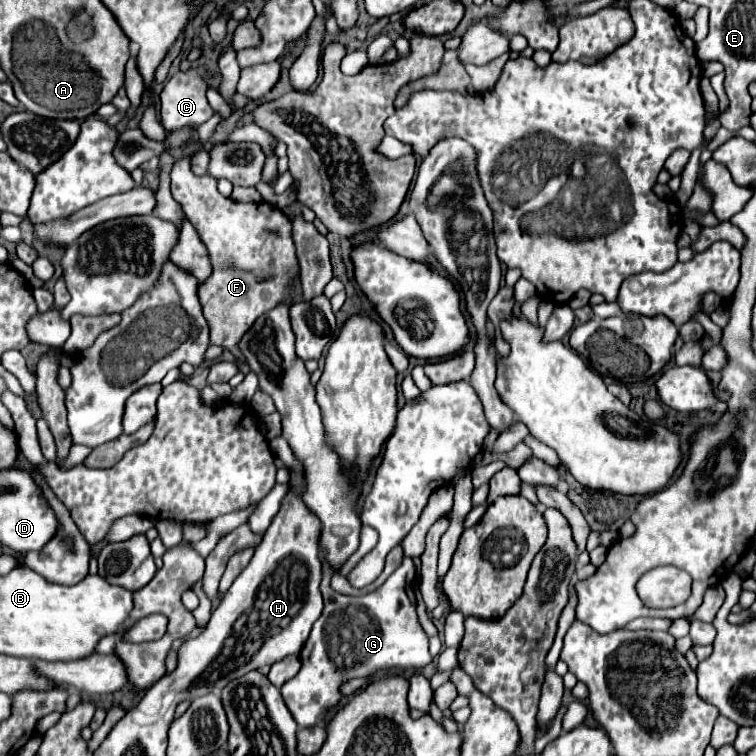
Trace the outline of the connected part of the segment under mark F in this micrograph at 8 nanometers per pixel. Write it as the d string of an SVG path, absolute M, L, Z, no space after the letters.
M181 156L179 162L175 162L171 170L171 192L205 244L213 266L211 276L199 286L203 314L211 326L211 344L225 346L239 362L247 364L239 350L243 334L261 314L271 310L271 306L277 306L289 296L301 298L291 222L283 210L273 204L245 204L221 196L215 178L191 174L189 156Z

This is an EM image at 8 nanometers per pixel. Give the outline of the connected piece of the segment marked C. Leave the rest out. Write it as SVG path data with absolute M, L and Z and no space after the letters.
M205 68L179 72L163 86L161 122L165 128L199 128L213 116L205 90L211 74Z

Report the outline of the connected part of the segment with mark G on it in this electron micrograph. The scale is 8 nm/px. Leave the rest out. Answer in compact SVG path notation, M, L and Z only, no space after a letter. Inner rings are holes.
M323 550L319 552L319 558L323 564L321 592L325 598L325 610L313 624L311 634L301 650L303 666L299 674L285 682L281 688L287 708L301 728L321 724L325 720L327 708L337 706L341 694L343 698L351 696L355 690L367 684L363 676L375 674L385 668L403 668L413 672L431 662L431 654L427 652L427 634L423 632L415 612L416 568L409 556L403 558L401 566L387 578L383 586L357 598L343 596L329 586L329 562L325 560ZM339 686L343 692L339 692Z

